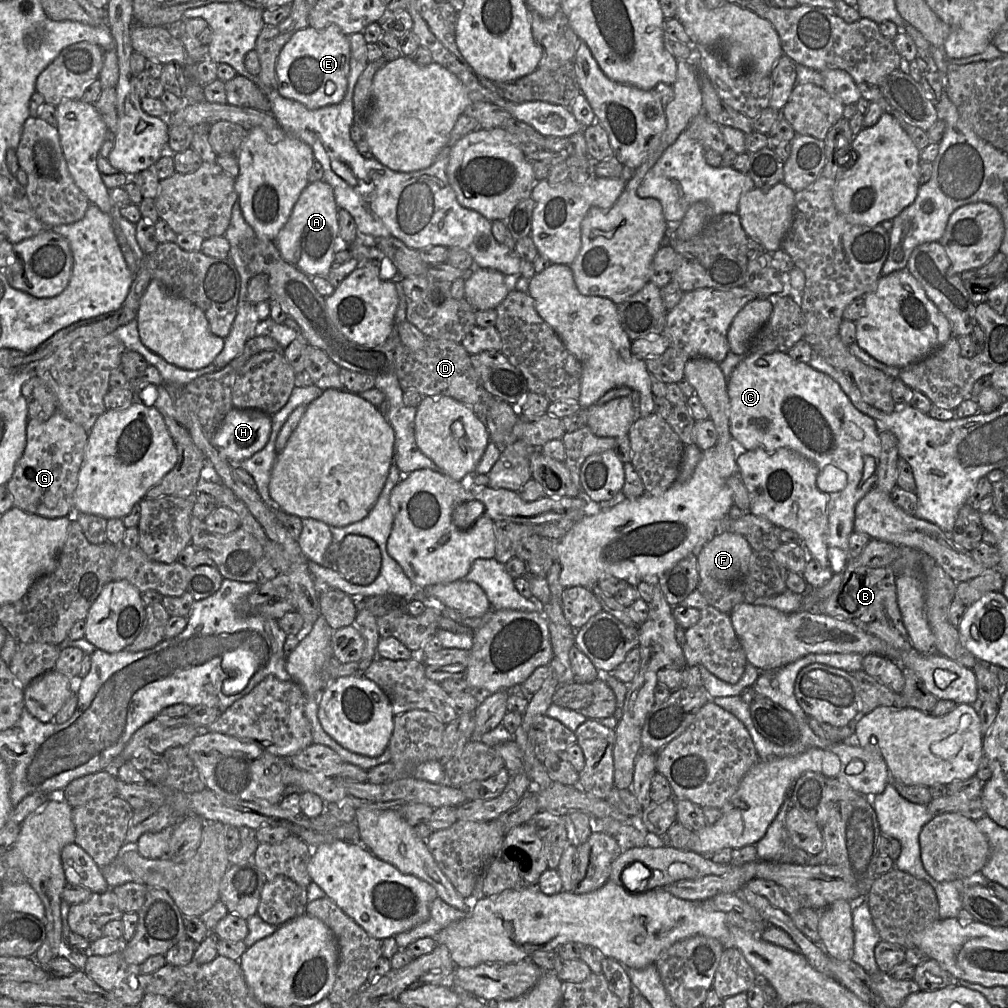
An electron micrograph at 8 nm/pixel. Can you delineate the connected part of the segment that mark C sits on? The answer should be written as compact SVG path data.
M774 352L770 354L748 353L738 366L733 370L727 381L727 392L730 399L730 432L747 451L755 449L764 449L767 452L774 452L780 448L787 448L809 461L813 462L818 468L817 487L827 496L828 528L827 544L832 548L839 548L848 552L849 537L854 532L855 508L857 503L876 486L877 467L881 453L881 442L879 437L880 428L876 421L870 416L859 411L851 402L849 397L843 392L840 385L829 375L817 371L808 363L797 362L793 360L786 352Z

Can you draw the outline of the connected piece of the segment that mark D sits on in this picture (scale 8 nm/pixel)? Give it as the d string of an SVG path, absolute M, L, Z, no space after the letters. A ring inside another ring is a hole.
M254 235L241 239L239 249L252 277L258 274L268 277L270 299L277 301L283 311L297 322L309 345L324 351L340 368L374 377L395 373L404 392L414 389L422 396L449 396L468 406L486 425L487 412L494 396L484 387L471 362L471 355L461 343L427 337L426 345L413 351L402 343L397 335L397 326L394 326L391 335L383 343L377 346L359 345L338 330L329 316L325 298L316 291L311 277L287 263L275 241Z

